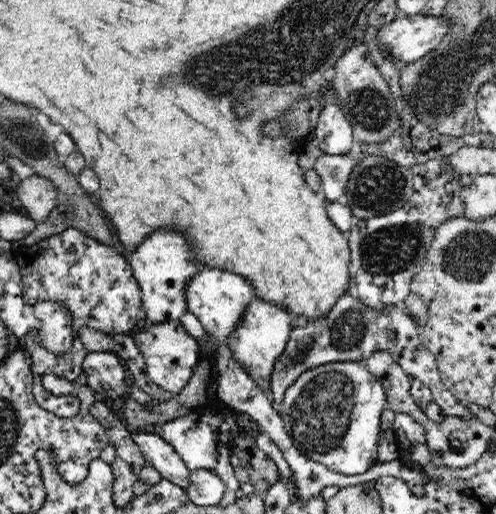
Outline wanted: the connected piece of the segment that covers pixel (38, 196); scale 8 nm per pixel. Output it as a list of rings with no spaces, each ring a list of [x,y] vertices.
[[[36,174],[20,181],[16,193],[28,217],[36,222],[44,221],[57,205],[56,186],[48,178]]]

